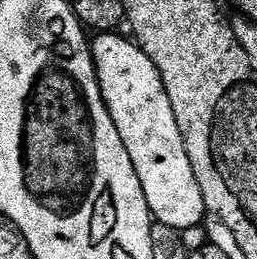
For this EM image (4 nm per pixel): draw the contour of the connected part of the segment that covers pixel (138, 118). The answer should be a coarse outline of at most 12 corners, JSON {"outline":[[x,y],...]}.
{"outline":[[93,39],[102,99],[154,222],[208,214],[156,64]]}

